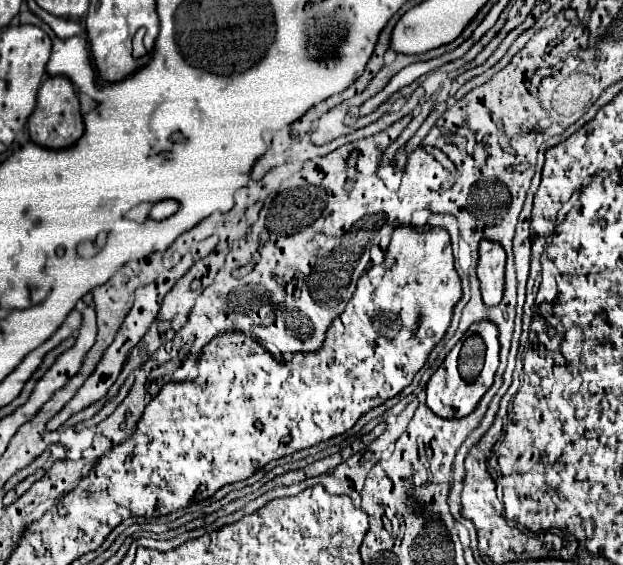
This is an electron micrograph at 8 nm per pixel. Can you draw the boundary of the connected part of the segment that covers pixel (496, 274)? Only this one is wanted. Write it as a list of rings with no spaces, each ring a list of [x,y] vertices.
[[[482,241],[480,243],[480,259],[478,259],[476,275],[478,275],[478,281],[480,281],[482,301],[488,307],[494,307],[502,301],[504,265],[506,265],[504,249],[498,243]]]

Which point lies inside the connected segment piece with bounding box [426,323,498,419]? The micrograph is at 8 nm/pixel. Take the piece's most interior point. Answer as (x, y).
(448, 396)

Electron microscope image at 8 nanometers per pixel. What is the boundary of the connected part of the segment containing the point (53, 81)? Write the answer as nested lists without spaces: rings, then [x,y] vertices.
[[[48,77],[38,91],[38,109],[28,121],[30,139],[46,149],[66,149],[74,145],[84,133],[84,121],[80,115],[80,103],[74,85],[66,77]]]

